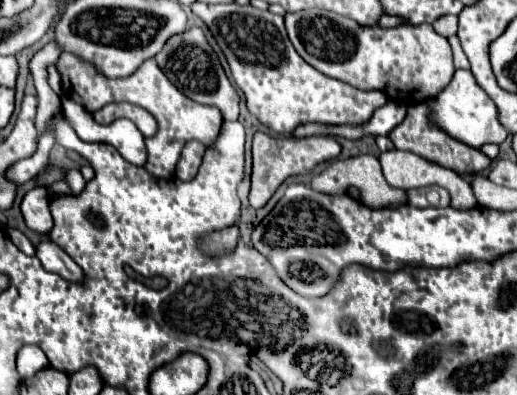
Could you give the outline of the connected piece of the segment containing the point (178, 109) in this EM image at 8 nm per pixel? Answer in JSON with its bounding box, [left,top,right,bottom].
[56,52,222,178]

